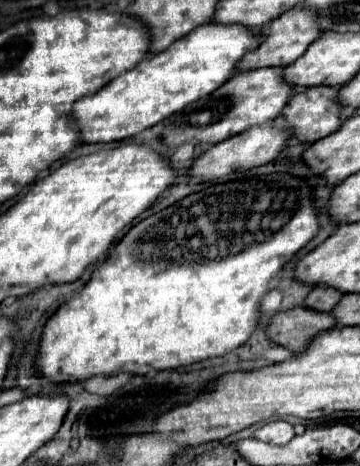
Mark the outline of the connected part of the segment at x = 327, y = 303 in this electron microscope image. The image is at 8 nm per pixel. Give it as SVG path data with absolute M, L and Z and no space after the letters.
M318 285L310 291L310 295L306 297L304 305L316 311L332 311L334 305L338 305L338 301L344 297L342 291L334 289L334 287L326 287L326 285Z

